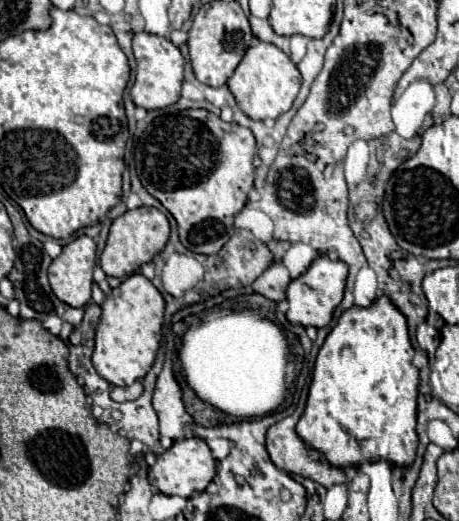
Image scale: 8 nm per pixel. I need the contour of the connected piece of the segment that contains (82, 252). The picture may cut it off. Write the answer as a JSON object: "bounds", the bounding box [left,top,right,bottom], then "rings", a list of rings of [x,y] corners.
{"bounds":[49,236,95,308],"rings":[[[79,236],[69,242],[61,256],[49,266],[49,284],[55,296],[73,306],[83,308],[91,300],[93,266],[95,266],[95,242],[89,236]]]}

